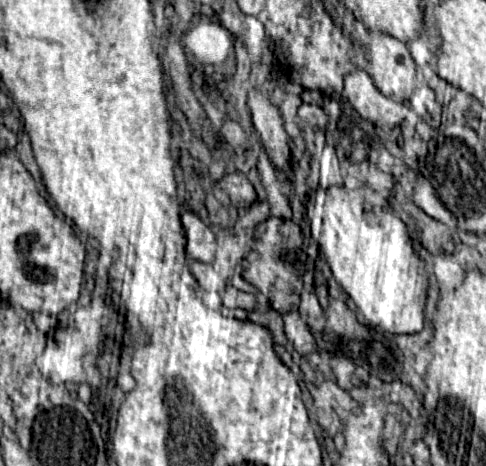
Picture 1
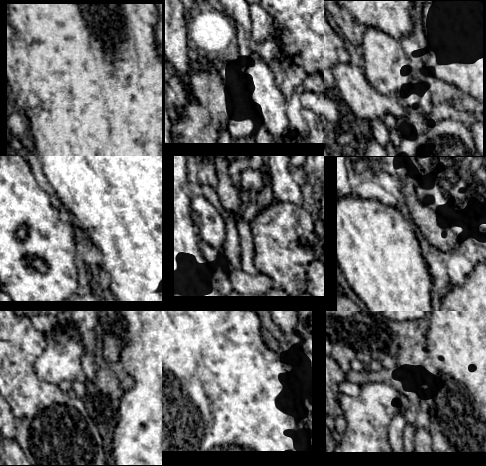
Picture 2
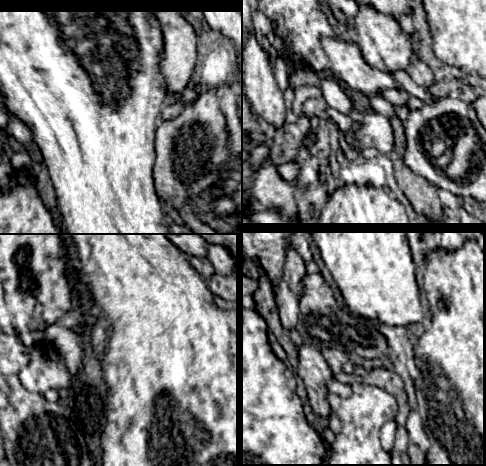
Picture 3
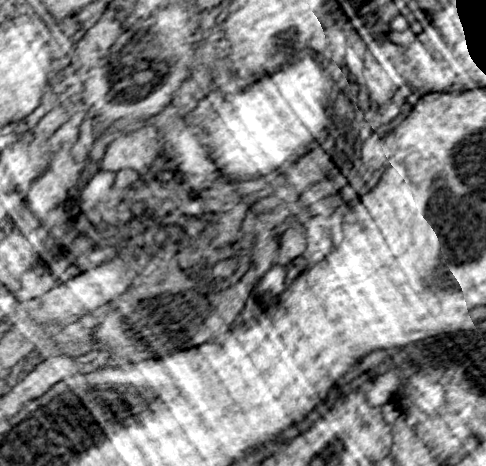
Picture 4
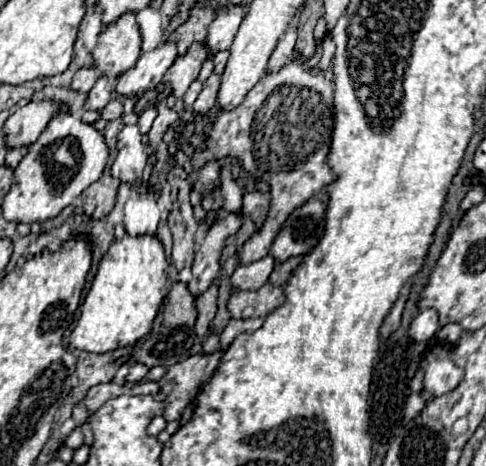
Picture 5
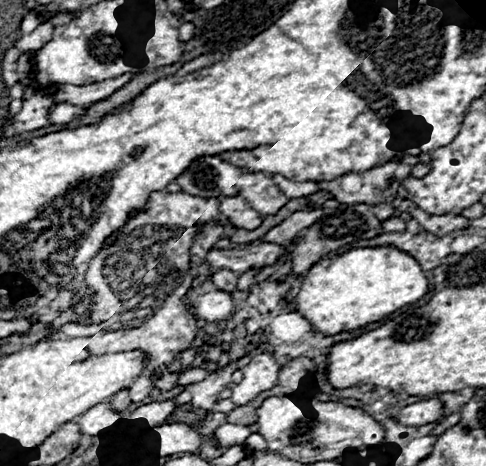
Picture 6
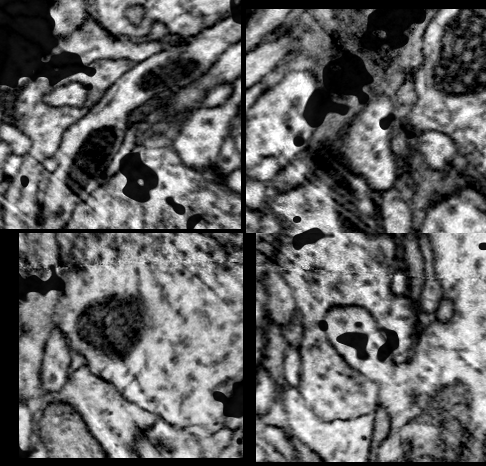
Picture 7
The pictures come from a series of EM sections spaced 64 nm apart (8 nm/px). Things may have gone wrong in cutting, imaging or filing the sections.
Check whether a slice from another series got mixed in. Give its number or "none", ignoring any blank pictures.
7

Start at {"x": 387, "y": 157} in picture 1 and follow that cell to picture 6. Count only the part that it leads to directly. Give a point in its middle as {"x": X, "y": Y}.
{"x": 262, "y": 373}

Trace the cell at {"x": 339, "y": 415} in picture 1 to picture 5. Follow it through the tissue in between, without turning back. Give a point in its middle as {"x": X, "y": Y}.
{"x": 182, "y": 378}

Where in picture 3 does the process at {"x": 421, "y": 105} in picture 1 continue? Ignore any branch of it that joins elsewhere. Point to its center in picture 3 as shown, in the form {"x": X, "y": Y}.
{"x": 424, "y": 75}

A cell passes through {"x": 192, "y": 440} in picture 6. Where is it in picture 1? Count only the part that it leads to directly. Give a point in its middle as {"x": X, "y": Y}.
{"x": 363, "y": 95}

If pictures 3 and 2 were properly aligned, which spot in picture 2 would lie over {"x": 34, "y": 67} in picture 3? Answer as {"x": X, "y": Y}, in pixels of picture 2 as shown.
{"x": 51, "y": 58}

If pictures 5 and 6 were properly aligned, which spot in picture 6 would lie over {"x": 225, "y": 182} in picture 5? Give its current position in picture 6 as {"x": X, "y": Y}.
{"x": 206, "y": 290}

